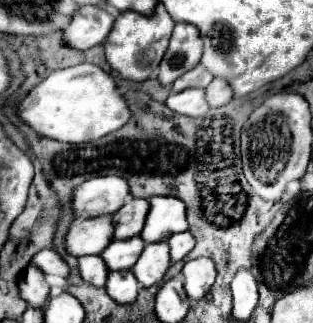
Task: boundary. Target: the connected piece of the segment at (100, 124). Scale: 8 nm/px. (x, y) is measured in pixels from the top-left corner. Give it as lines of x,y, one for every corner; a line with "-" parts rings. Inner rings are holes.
91,63
51,71
19,101
17,115
37,135
51,137
61,143
95,141
121,129
129,121
129,109
123,95
115,89
113,77

